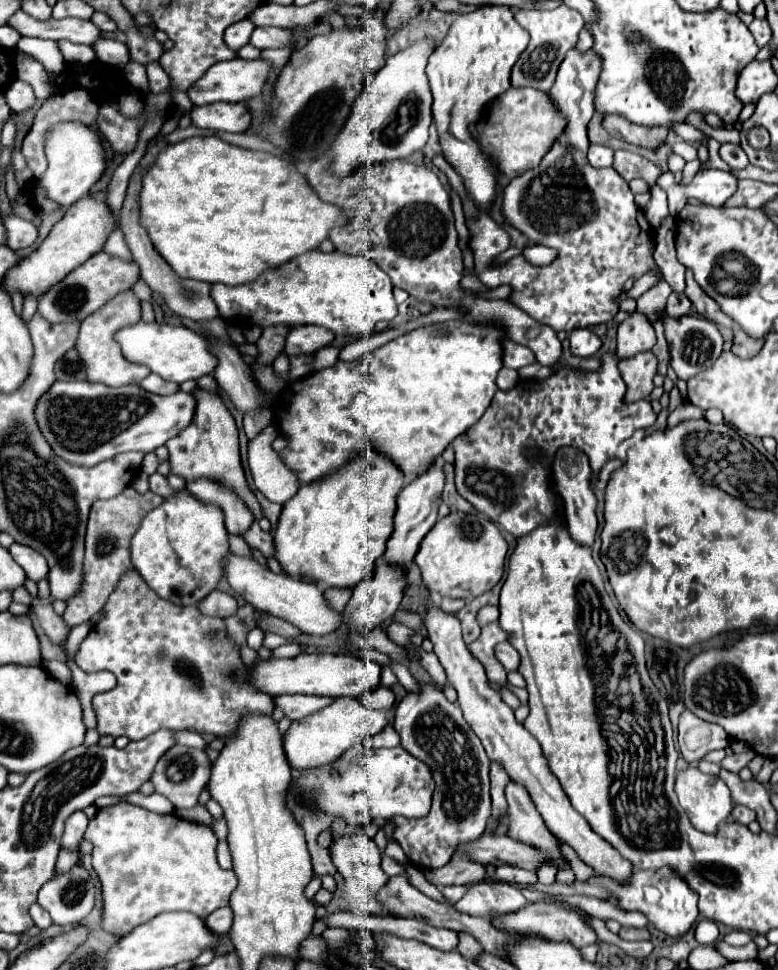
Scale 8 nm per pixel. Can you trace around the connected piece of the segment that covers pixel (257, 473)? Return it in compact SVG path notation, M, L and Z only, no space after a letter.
M269 425L249 441L249 469L257 489L269 501L285 503L297 493L299 483L293 471L287 471L287 467L281 463L277 451L271 449L275 437L277 429L275 425Z

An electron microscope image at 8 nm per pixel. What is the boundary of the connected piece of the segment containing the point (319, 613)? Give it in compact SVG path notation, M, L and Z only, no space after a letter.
M229 551L223 561L223 573L225 573L231 589L235 593L239 593L249 605L253 605L255 609L259 609L263 613L281 617L281 619L289 621L291 625L297 625L303 633L329 635L345 623L345 621L341 621L341 613L333 611L327 605L327 601L323 599L323 591L317 585L297 581L297 579L291 579L285 575L275 575L265 565L255 561L253 557L241 557L241 555L235 555L233 551Z

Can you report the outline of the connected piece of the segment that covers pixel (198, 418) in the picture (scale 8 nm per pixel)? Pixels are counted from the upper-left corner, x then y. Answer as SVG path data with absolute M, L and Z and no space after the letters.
M197 387L191 391L191 395L195 397L195 415L191 425L185 427L177 437L165 443L169 449L171 473L181 475L185 481L193 481L197 477L225 481L225 485L233 487L243 497L243 501L253 511L255 519L261 519L261 507L245 483L245 473L239 461L239 439L237 439L237 427L235 427L233 415L221 401L221 397L213 391L205 391Z

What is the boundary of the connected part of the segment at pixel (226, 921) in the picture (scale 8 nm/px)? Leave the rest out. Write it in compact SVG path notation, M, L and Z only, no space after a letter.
M221 907L215 913L211 913L207 917L207 925L209 925L209 929L213 933L225 935L231 929L231 925L233 925L233 911L231 911L231 907Z

